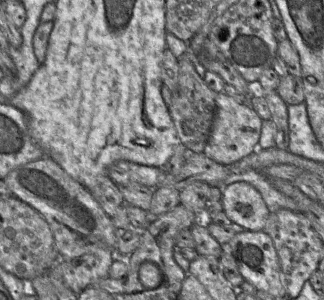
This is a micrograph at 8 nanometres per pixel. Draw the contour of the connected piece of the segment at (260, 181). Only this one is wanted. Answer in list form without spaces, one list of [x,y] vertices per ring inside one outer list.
[[[247,170],[244,172],[232,173],[226,179],[225,185],[237,182],[245,182],[253,186],[261,194],[270,213],[280,209],[299,212],[299,205],[297,202],[280,192],[259,170]]]

